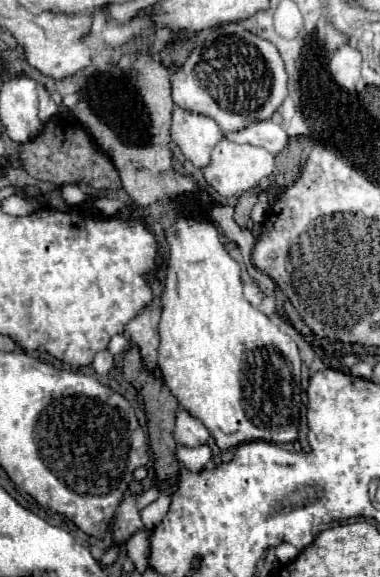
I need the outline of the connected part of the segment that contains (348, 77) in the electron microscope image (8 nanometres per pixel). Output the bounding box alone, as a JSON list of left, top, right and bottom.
[328,44,362,92]

